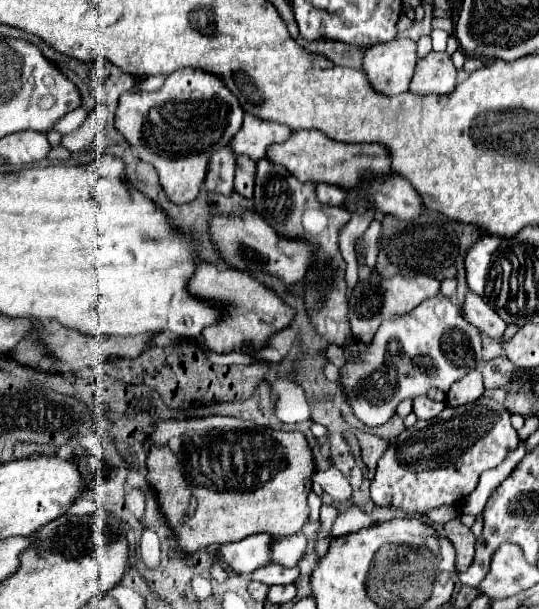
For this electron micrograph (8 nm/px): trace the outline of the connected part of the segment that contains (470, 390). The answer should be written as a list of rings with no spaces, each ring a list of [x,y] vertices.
[[[472,370],[468,376],[462,378],[462,382],[458,382],[446,398],[448,406],[460,406],[460,404],[468,404],[476,398],[480,398],[484,392],[484,384],[482,384],[482,374],[478,370]]]

